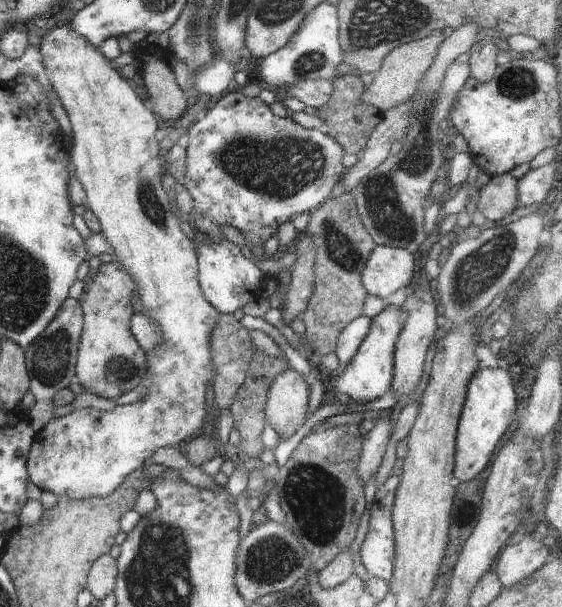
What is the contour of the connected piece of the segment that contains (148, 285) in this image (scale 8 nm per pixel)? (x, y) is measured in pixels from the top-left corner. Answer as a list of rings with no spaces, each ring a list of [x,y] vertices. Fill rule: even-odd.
[[[62,23],[57,25],[52,30],[49,30],[47,34],[41,38],[41,44],[38,46],[41,51],[41,62],[48,73],[49,81],[55,89],[55,93],[59,95],[59,100],[63,105],[67,116],[72,126],[72,139],[73,145],[70,153],[70,162],[73,174],[79,179],[79,182],[83,185],[86,192],[86,207],[96,217],[100,223],[101,234],[105,240],[111,245],[115,252],[114,260],[123,265],[123,269],[131,275],[131,279],[135,281],[138,286],[137,295],[141,299],[143,305],[143,313],[146,317],[157,323],[162,331],[162,343],[159,347],[152,351],[147,352],[147,376],[144,382],[145,394],[141,400],[130,403],[129,405],[119,405],[112,411],[99,411],[93,408],[75,410],[65,417],[59,417],[51,419],[44,429],[40,430],[40,433],[36,433],[35,441],[30,448],[29,456],[27,457],[27,473],[29,480],[39,487],[39,490],[50,491],[58,497],[65,497],[66,499],[89,499],[89,497],[103,498],[113,494],[113,491],[124,484],[125,479],[135,471],[139,469],[143,463],[148,463],[151,455],[161,447],[172,447],[177,445],[181,441],[189,441],[193,437],[197,437],[210,424],[206,415],[206,399],[207,388],[213,383],[213,376],[217,369],[213,365],[213,351],[211,351],[211,331],[215,329],[217,321],[219,321],[219,311],[209,305],[203,297],[203,291],[201,291],[201,285],[199,285],[199,271],[198,271],[198,257],[196,256],[195,245],[193,245],[193,239],[189,239],[185,233],[181,230],[180,221],[172,211],[171,201],[168,194],[165,193],[163,185],[161,183],[162,176],[164,174],[164,159],[161,153],[156,133],[158,132],[158,123],[155,113],[151,112],[147,107],[147,102],[139,99],[136,91],[133,89],[132,83],[125,80],[119,75],[117,70],[113,69],[109,65],[109,60],[106,59],[100,49],[93,49],[83,37],[79,37],[69,23]]]

